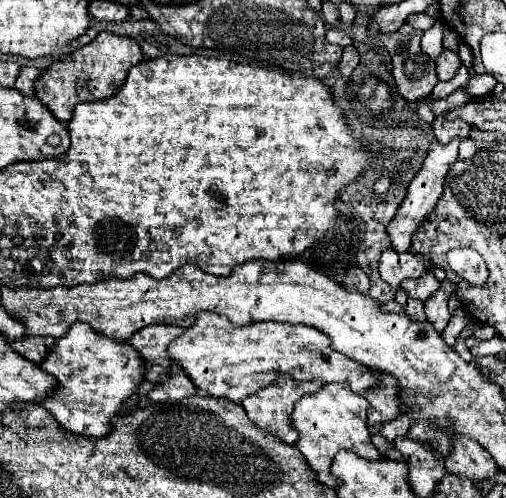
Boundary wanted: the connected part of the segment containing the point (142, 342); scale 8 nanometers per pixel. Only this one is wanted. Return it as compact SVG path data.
M154 324L150 328L142 328L142 332L136 332L128 340L128 344L132 344L146 362L148 382L160 384L168 378L168 368L172 362L166 358L166 350L168 345L185 331L186 328L178 326Z

